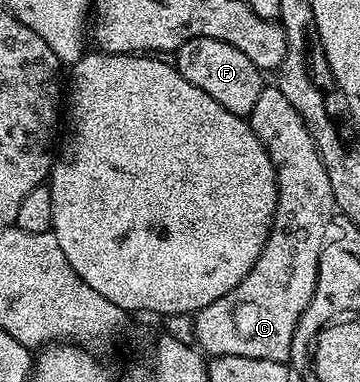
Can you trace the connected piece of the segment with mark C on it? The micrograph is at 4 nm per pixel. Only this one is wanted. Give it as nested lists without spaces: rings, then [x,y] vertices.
[[[264,87],[253,107],[249,124],[275,169],[275,217],[261,255],[245,279],[221,299],[194,314],[194,344],[208,358],[248,357],[286,362],[303,305],[316,300],[319,260],[331,218],[336,216],[335,196],[325,175],[321,155],[301,115],[278,87]]]

